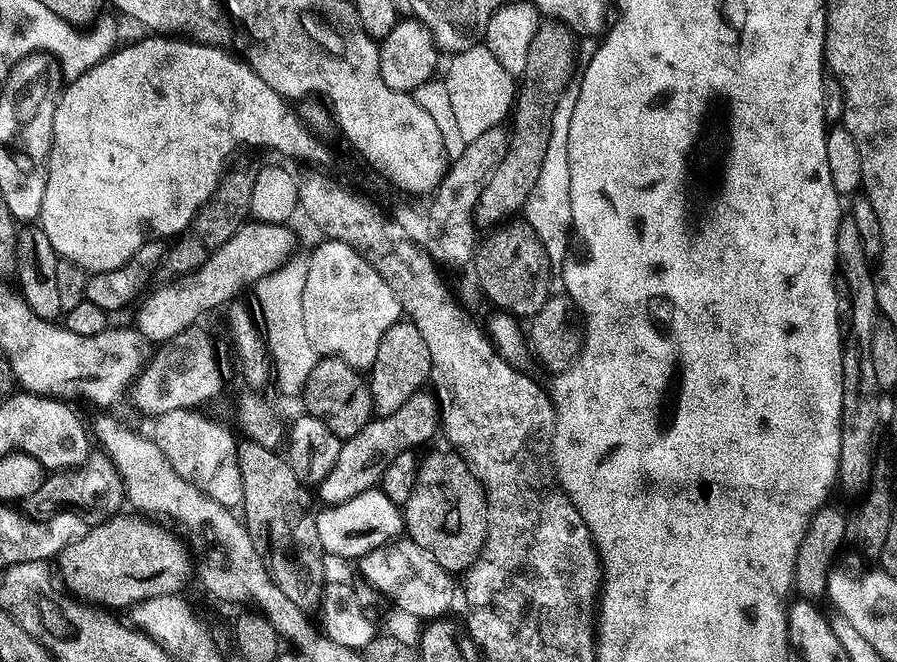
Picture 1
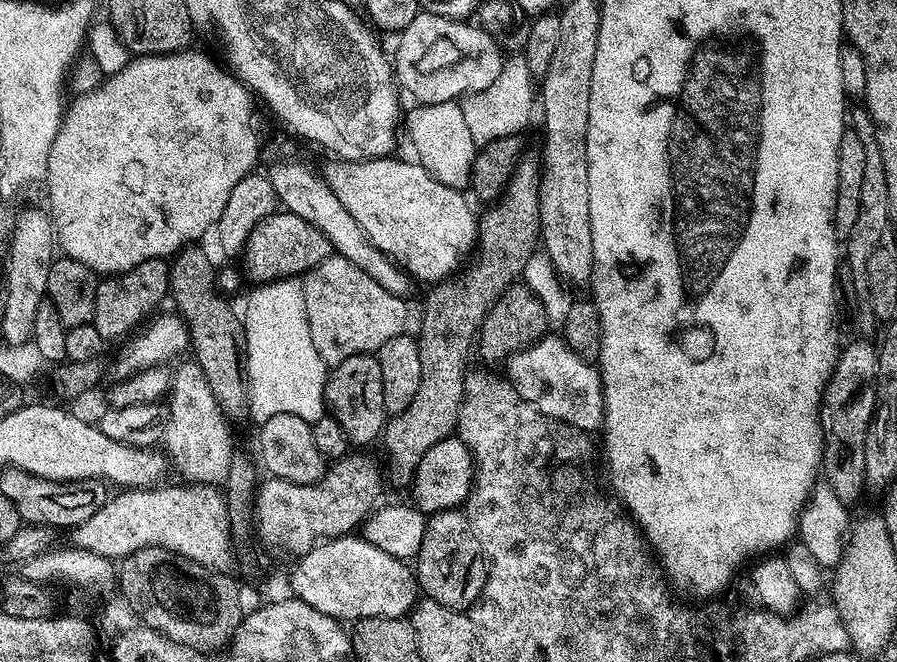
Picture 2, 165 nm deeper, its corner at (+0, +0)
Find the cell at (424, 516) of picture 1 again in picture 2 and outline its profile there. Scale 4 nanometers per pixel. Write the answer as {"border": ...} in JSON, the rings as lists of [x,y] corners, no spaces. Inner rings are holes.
{"border":[[[447,508],[444,512],[433,512],[427,517],[424,526],[424,537],[422,546],[418,550],[414,561],[414,575],[419,591],[425,597],[434,602],[438,602],[447,608],[457,610],[471,609],[472,603],[480,596],[480,591],[484,588],[484,576],[476,569],[476,556],[481,555],[480,543],[474,538],[472,527],[467,515],[463,511]]]}

